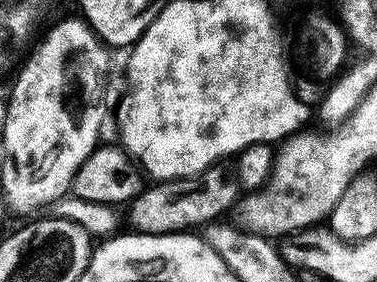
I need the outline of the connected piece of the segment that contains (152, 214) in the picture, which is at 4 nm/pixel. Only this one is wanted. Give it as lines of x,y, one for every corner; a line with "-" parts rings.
218,165
208,167
200,178
179,179
166,181
161,185
147,186
150,195
143,191
133,200
134,222
129,226
133,228
141,224
141,227
146,227
146,223
158,223
158,227
162,227
162,223
170,223
172,233
182,233
187,229
194,229
197,223
207,225
215,222
219,218
218,213
230,202
231,204
235,202
234,191
236,192
235,180
226,179
225,173
220,168
221,166

